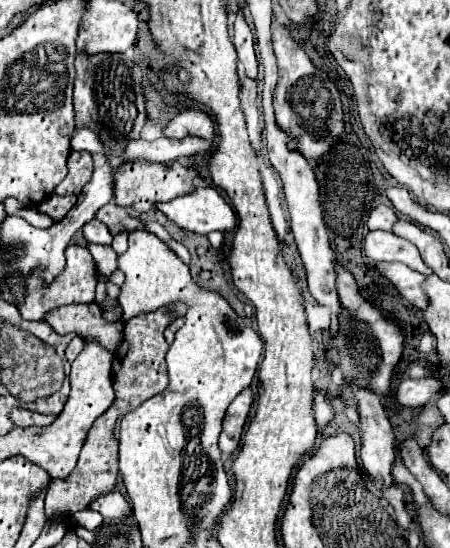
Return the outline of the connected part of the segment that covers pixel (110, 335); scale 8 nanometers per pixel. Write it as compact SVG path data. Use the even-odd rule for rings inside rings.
M95 302L63 306L59 310L53 310L45 320L61 336L75 332L79 338L97 340L109 352L115 352L123 340L123 322L107 322Z

